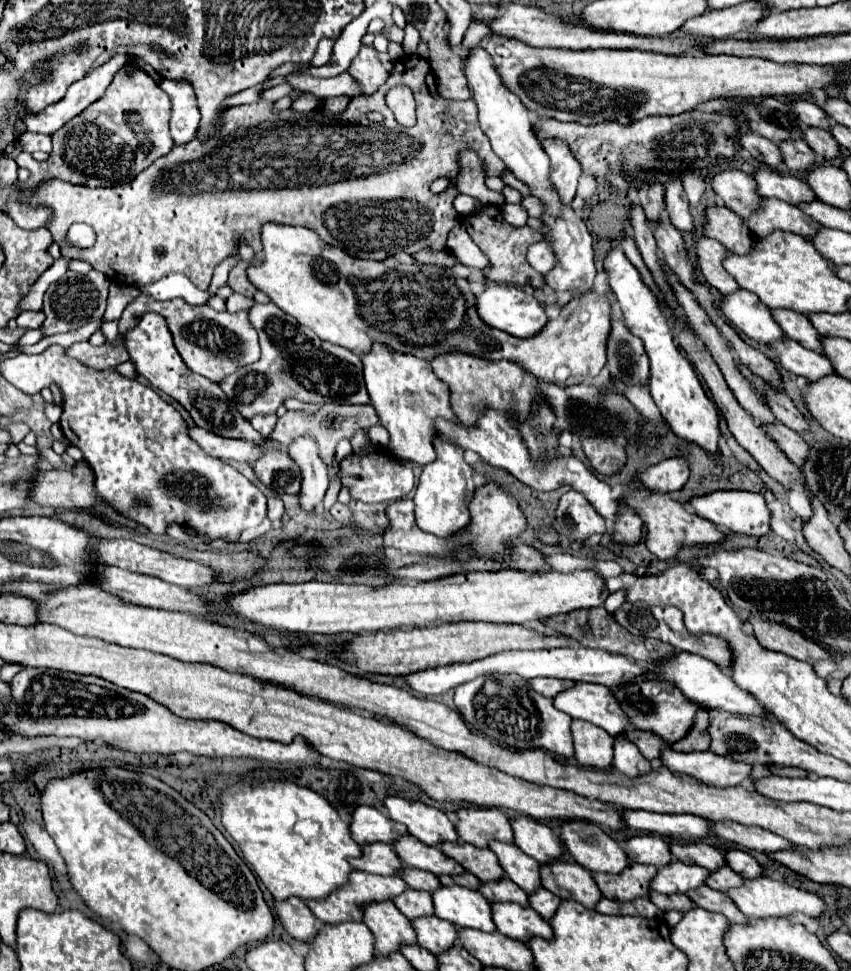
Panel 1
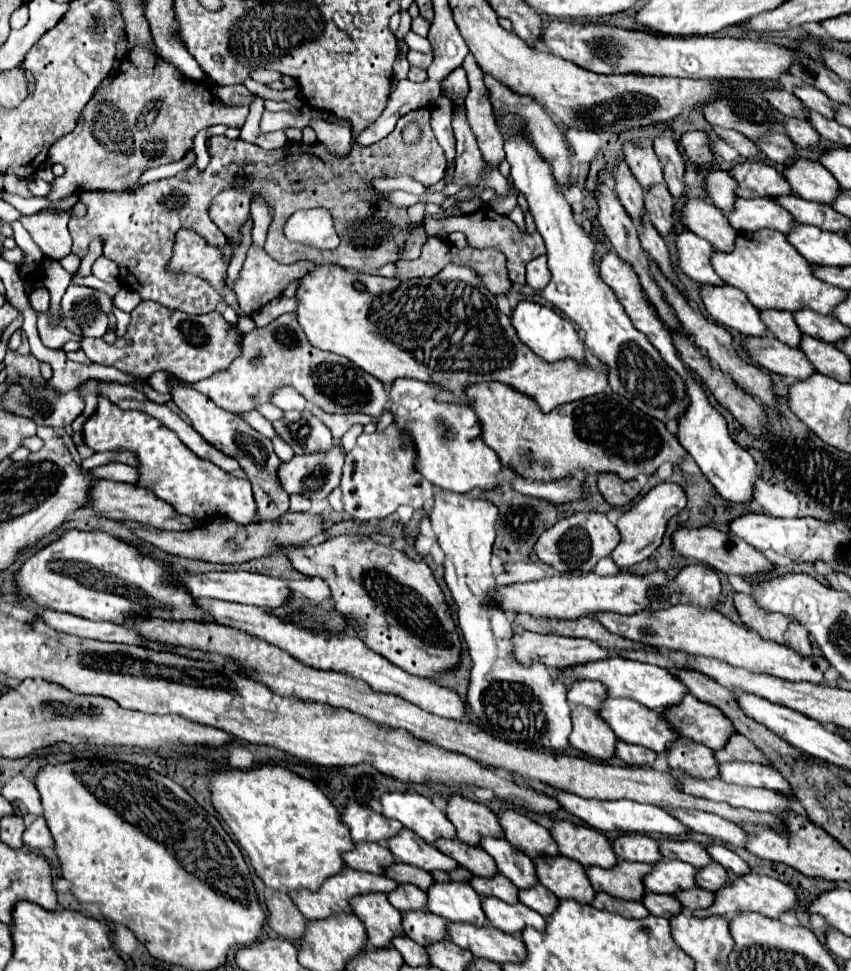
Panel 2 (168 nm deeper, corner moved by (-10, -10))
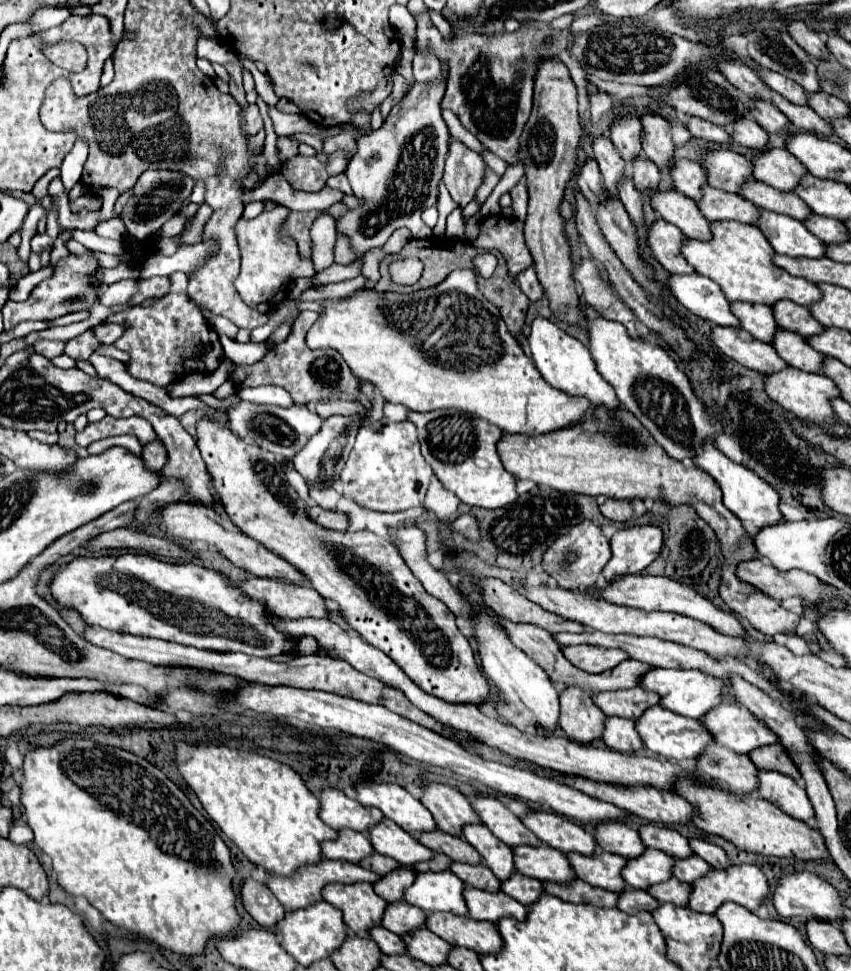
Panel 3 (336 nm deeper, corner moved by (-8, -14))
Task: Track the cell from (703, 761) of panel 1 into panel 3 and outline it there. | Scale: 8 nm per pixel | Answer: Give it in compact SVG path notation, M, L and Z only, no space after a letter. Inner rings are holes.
M760 772L760 790L756 790L758 796L770 800L778 808L782 808L788 816L808 822L814 818L814 808L806 796L804 786L800 786L790 776L784 776L780 772Z

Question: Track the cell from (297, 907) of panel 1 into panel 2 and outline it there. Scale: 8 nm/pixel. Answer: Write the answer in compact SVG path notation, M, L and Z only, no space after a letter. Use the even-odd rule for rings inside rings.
M274 892L274 896L268 898L266 904L270 910L268 924L272 926L272 930L276 930L278 936L282 936L286 940L292 940L292 942L302 940L308 920L300 914L294 900L288 894Z

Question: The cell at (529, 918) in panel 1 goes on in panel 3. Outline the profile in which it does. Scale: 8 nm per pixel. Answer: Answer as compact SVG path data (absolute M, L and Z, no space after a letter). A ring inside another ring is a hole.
M466 886L464 900L468 906L468 916L472 916L474 920L488 920L496 924L504 916L516 920L526 918L526 906L522 906L514 898L508 898L504 892L486 892Z

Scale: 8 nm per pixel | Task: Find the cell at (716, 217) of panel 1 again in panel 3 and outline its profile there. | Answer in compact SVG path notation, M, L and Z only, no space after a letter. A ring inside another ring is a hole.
M652 190L650 200L652 200L652 208L664 220L678 226L688 238L696 238L696 240L708 240L710 238L710 230L708 230L710 224L700 214L694 200L684 198L684 194L676 192L676 190L668 190L668 192Z

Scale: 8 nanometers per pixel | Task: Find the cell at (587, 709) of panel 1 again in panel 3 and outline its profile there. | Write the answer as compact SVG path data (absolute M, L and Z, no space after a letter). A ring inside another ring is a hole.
M660 706L648 708L636 720L636 728L640 730L640 736L642 736L642 742L646 744L646 748L650 748L654 754L662 754L666 758L672 758L680 766L691 771L696 770L697 759L704 754L706 746L710 742L714 742L712 734L708 732L708 728L702 722L698 722L694 718L680 716L680 714L670 712L670 710L664 710Z

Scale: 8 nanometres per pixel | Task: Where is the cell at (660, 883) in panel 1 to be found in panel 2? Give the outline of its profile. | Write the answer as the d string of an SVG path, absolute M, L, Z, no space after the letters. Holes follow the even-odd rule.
M660 860L654 864L652 872L644 878L644 886L656 894L676 894L680 890L696 888L698 870L686 862L678 860Z

